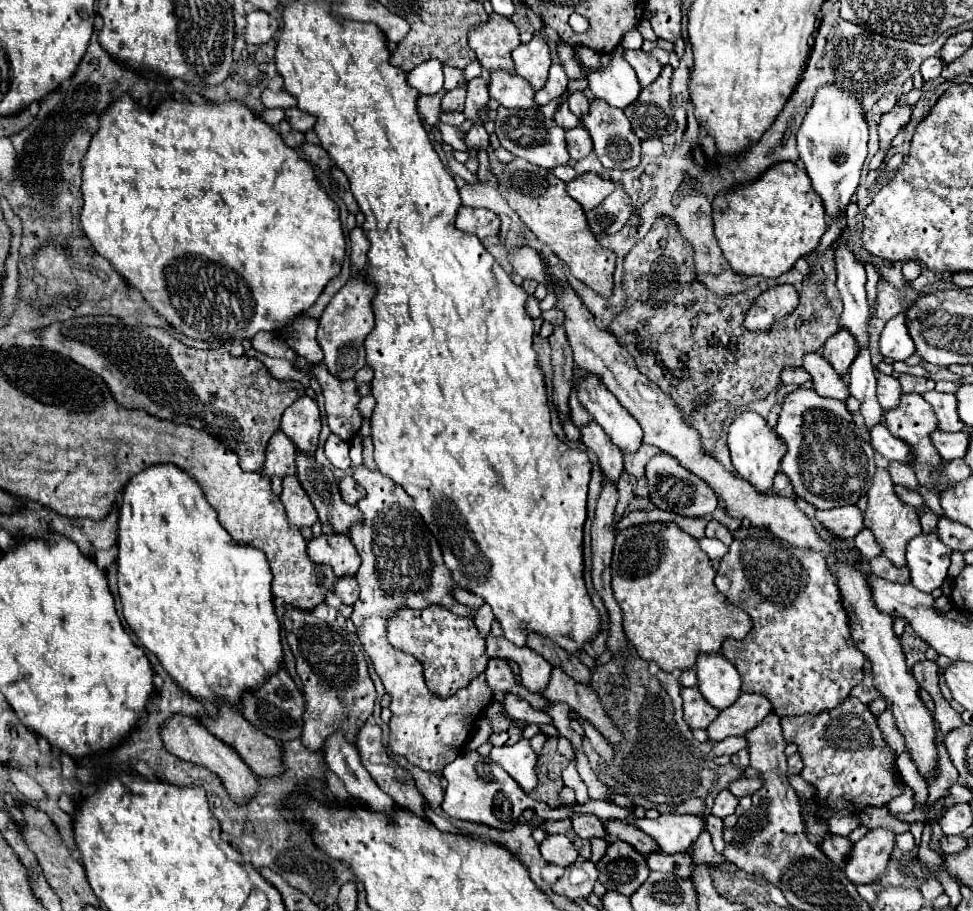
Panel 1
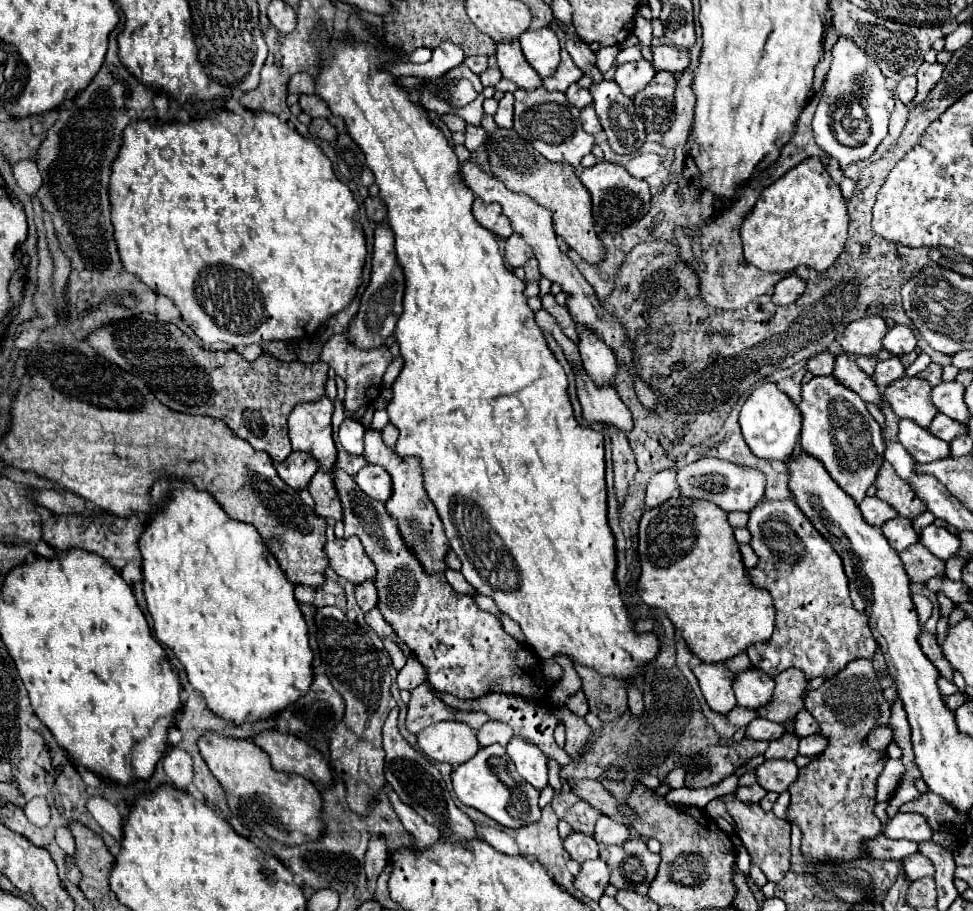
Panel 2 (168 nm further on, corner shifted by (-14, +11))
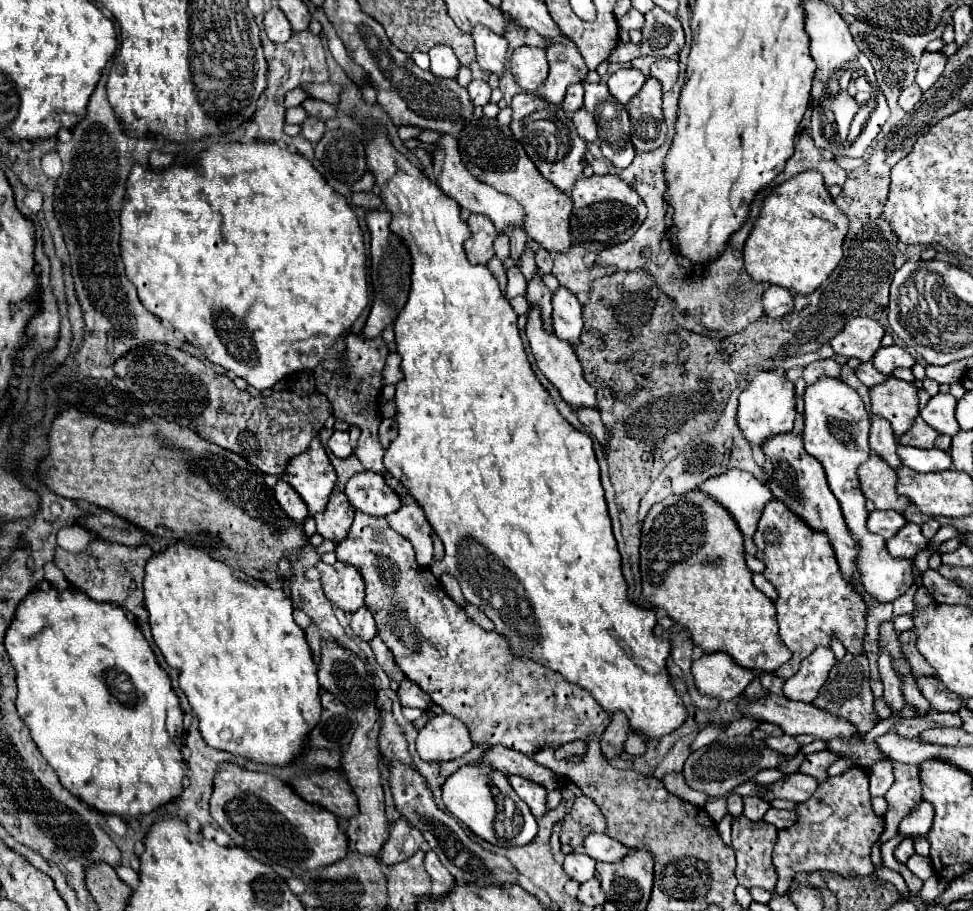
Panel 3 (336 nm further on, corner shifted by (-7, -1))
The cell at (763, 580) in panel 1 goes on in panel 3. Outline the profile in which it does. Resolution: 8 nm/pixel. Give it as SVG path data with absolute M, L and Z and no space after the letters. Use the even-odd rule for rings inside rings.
M772 500L764 506L754 532L754 544L756 558L766 566L764 578L778 592L778 600L774 604L778 612L780 640L792 652L792 658L772 674L782 680L790 678L798 672L802 658L818 646L830 648L834 638L840 640L850 654L862 656L866 636L866 602L842 578L828 538L820 532L812 532L796 514L788 512L780 500Z

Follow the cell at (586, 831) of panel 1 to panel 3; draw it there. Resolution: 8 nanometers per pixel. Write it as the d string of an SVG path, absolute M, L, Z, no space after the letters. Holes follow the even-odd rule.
M588 834L584 840L584 850L598 862L616 862L628 854L628 848L612 840L608 834Z

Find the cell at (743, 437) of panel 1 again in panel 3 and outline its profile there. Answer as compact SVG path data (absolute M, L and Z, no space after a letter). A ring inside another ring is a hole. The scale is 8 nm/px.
M760 372L754 376L750 386L740 394L738 404L738 428L750 446L762 446L768 438L788 434L794 430L796 406L794 406L794 384L776 372Z

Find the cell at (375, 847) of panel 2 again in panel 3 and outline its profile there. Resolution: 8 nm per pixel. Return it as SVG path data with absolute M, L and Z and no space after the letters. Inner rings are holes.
M400 818L396 824L392 824L390 836L384 842L384 848L380 850L378 862L386 866L404 862L412 858L420 848L424 848L424 844L424 836L416 828L412 828L404 818Z

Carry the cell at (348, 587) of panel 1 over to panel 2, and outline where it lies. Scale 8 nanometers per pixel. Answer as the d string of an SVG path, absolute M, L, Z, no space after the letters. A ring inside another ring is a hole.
M363 582L359 586L355 586L355 598L357 598L357 604L363 612L369 612L377 606L377 590L373 586L373 582Z

